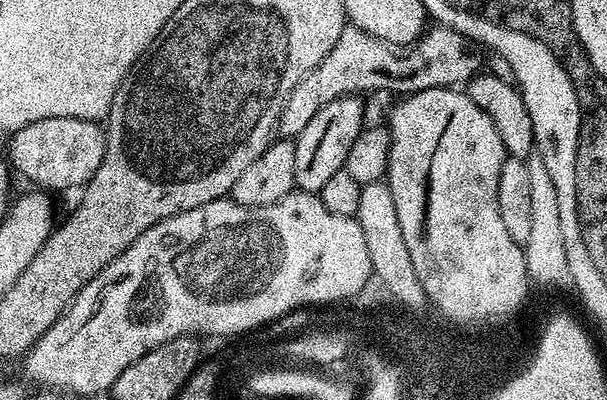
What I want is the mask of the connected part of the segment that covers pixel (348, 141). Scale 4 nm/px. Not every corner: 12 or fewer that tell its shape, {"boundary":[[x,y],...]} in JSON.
{"boundary":[[355,95],[328,103],[295,140],[295,187],[319,193],[361,136]]}

